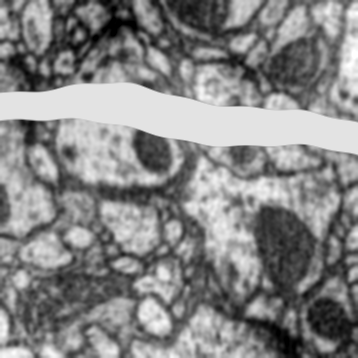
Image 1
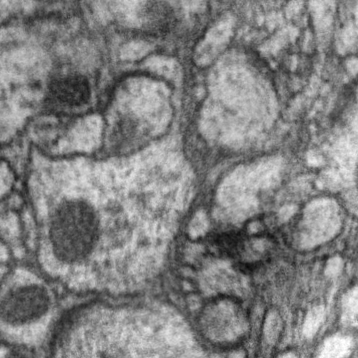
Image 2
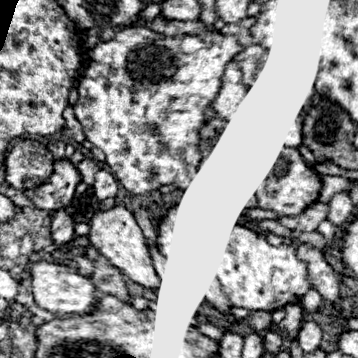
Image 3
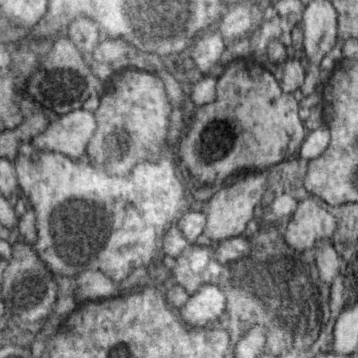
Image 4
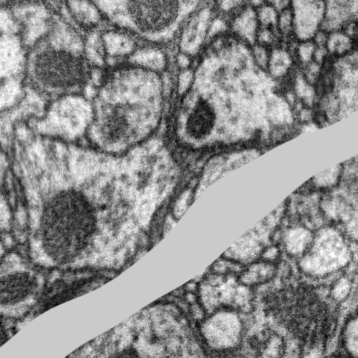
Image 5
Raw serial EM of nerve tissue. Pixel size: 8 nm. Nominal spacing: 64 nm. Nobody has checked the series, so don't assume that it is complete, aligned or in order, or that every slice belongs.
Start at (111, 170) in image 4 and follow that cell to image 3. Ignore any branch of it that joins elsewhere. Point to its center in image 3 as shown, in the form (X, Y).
(284, 184)

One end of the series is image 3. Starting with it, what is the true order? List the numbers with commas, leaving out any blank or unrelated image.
3, 2, 5, 1, 4

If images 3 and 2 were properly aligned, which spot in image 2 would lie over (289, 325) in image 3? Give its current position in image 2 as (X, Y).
(276, 49)

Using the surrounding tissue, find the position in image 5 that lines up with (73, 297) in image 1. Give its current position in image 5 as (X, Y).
(290, 309)

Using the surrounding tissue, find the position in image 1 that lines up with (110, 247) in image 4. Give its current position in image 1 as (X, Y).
(253, 251)

